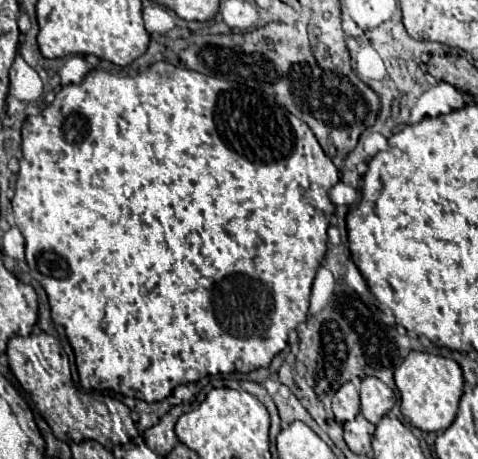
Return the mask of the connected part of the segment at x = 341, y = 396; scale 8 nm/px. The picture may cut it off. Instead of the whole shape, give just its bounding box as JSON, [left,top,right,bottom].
[333,381,359,421]

